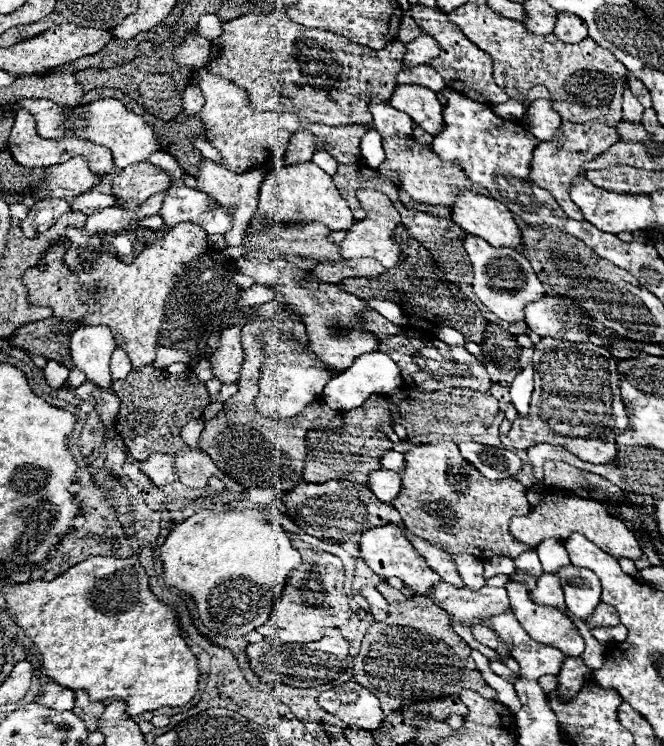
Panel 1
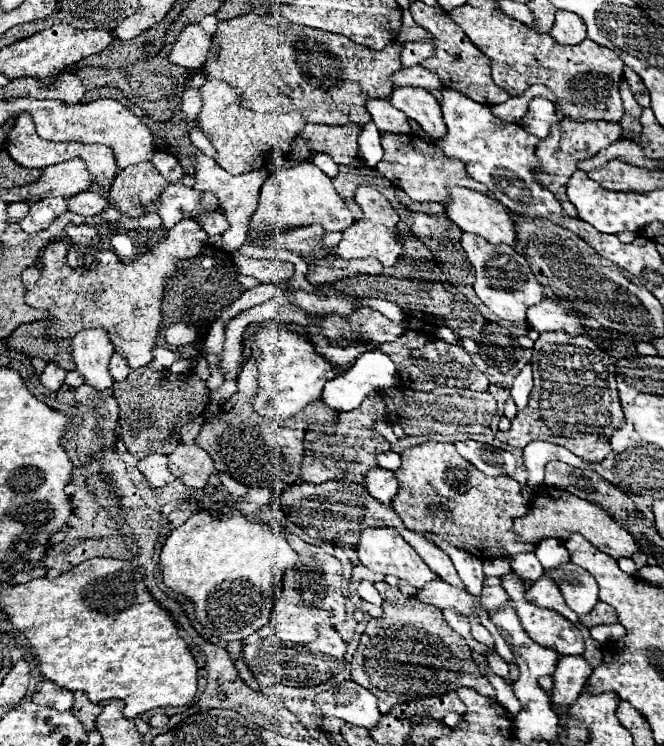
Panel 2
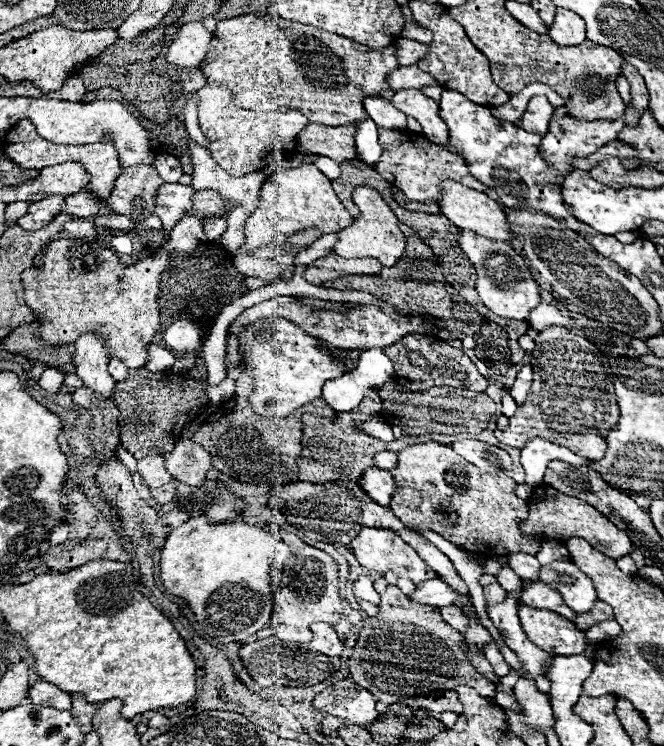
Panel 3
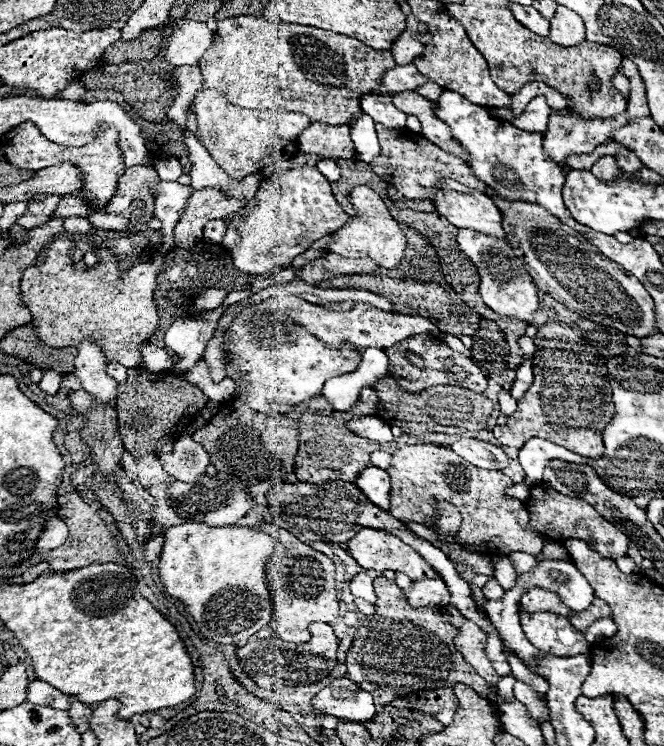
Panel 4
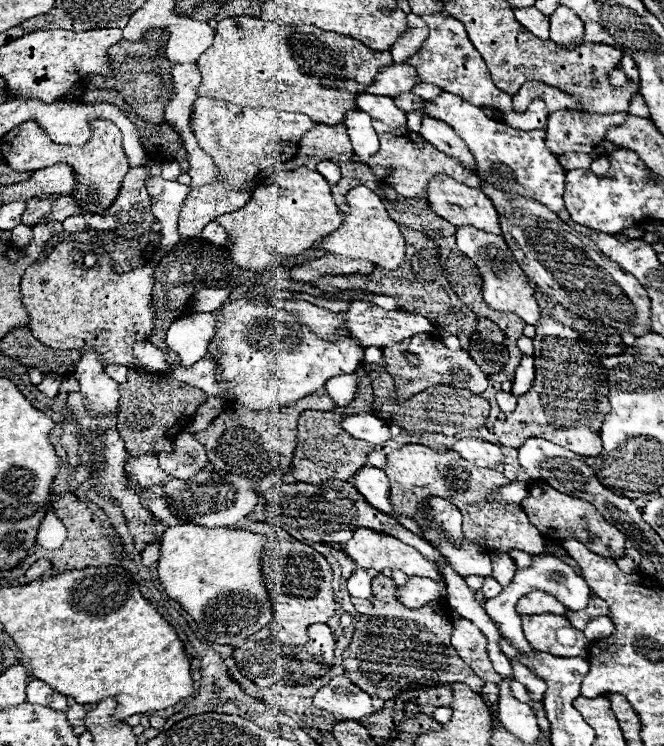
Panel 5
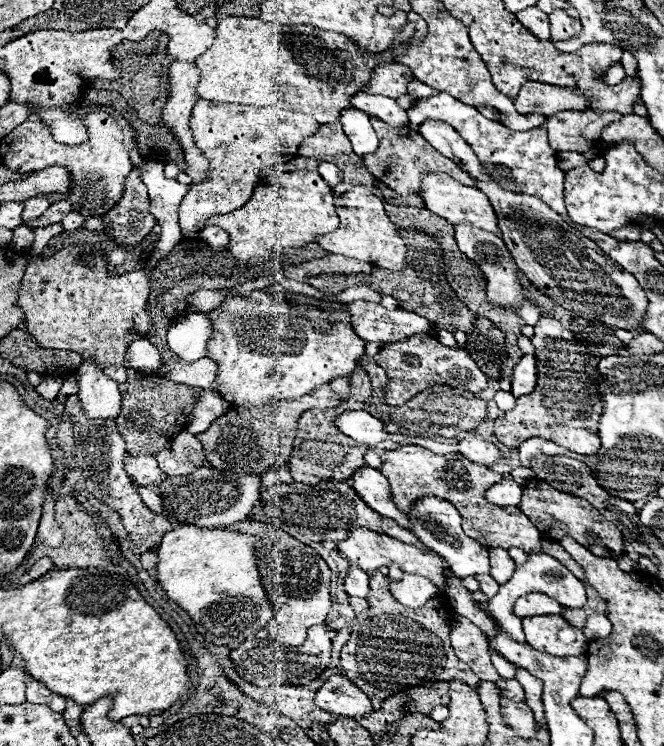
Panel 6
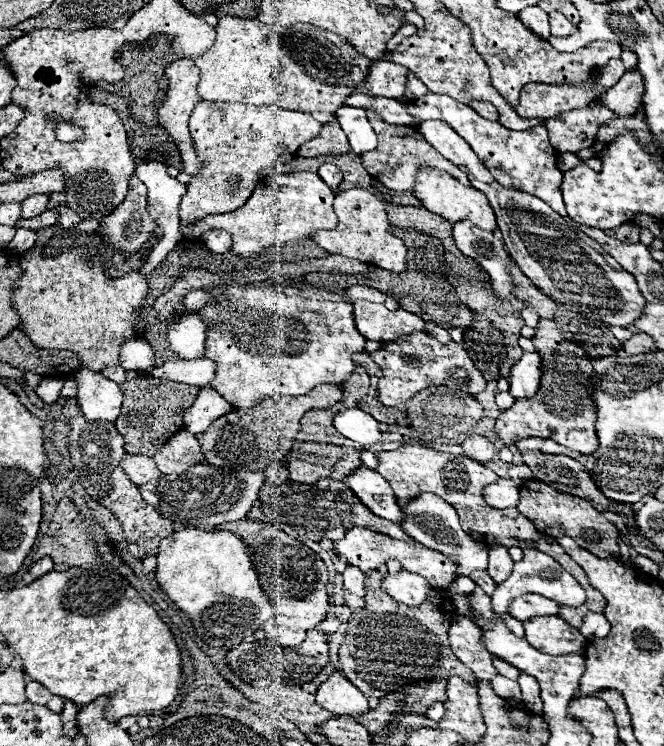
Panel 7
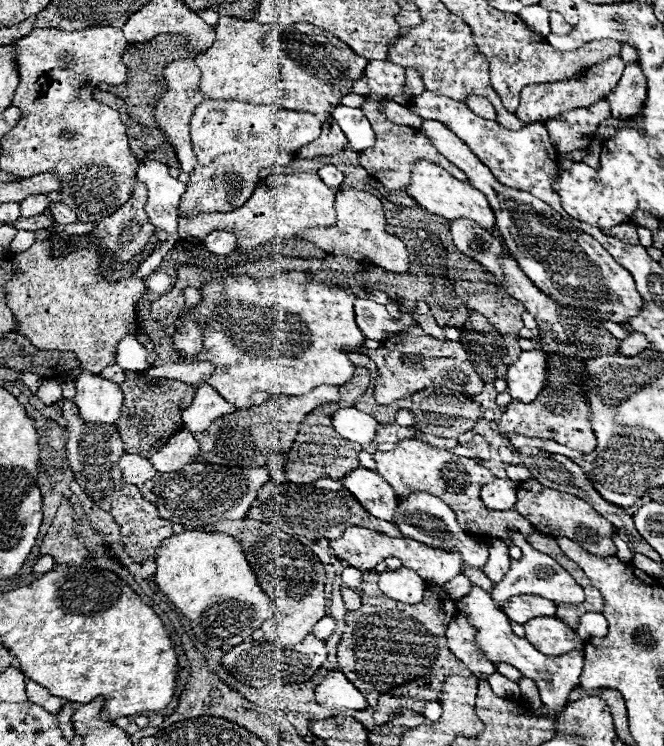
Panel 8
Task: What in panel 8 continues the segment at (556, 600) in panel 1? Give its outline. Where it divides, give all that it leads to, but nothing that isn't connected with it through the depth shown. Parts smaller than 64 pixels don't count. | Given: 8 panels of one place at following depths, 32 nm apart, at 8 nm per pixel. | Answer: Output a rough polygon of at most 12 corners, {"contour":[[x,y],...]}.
{"contour":[[534,594],[512,596],[502,608],[518,624],[554,616],[556,606]]}

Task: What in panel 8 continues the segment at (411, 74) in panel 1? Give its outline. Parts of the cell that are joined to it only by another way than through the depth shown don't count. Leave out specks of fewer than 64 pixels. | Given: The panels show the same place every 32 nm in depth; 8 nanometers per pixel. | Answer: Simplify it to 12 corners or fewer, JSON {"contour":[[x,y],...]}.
{"contour":[[370,60],[354,94],[390,98],[404,88],[404,68]]}

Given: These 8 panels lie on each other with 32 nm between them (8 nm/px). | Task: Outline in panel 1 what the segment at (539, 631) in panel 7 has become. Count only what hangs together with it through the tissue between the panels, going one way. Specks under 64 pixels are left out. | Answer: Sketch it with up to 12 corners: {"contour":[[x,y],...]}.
{"contour":[[508,580],[518,622],[532,640],[584,652],[584,638],[568,616],[534,604],[522,584]]}

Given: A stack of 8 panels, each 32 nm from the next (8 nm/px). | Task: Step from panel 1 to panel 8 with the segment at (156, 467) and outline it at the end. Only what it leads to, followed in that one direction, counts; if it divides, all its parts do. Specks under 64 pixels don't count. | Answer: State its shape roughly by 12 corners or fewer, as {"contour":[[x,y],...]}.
{"contour":[[124,454],[118,466],[128,484],[144,484],[158,472],[136,454]]}

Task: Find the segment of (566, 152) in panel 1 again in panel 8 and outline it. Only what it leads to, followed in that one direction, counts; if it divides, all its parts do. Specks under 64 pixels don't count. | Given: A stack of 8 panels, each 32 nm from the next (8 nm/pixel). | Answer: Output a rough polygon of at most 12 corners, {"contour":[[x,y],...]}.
{"contour":[[604,100],[546,122],[556,150],[582,150],[610,116]]}

